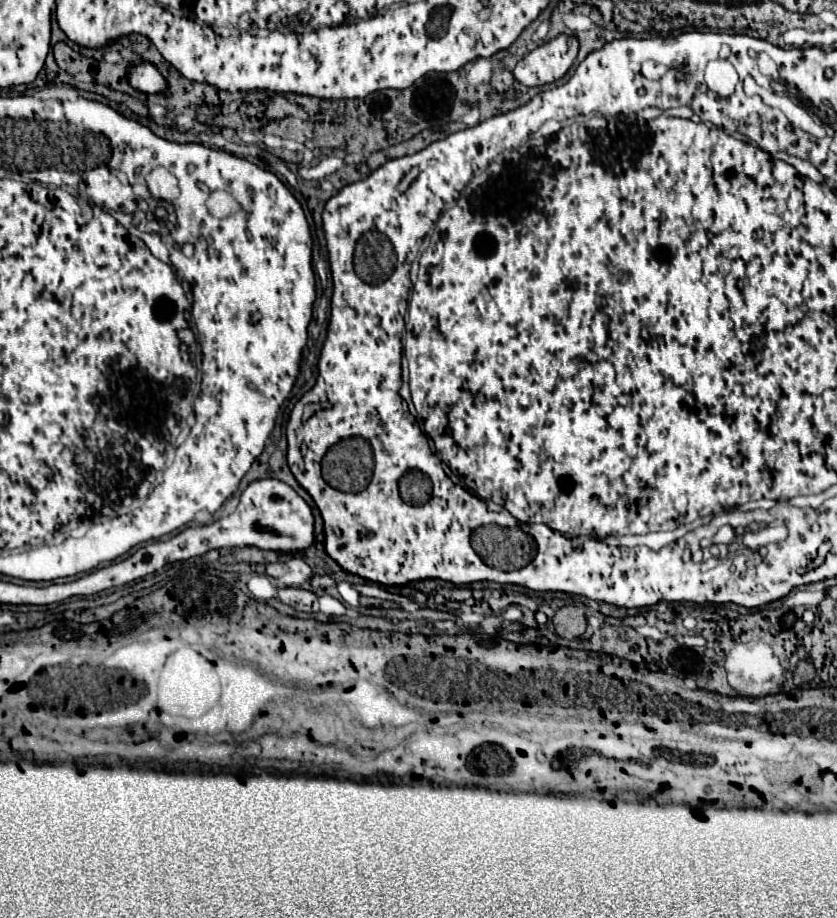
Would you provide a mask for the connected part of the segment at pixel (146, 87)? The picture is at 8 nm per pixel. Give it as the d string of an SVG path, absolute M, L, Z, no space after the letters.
M141 64L131 68L127 78L129 78L129 84L141 92L153 94L153 92L165 92L167 88L165 78L159 74L159 70L153 64Z

